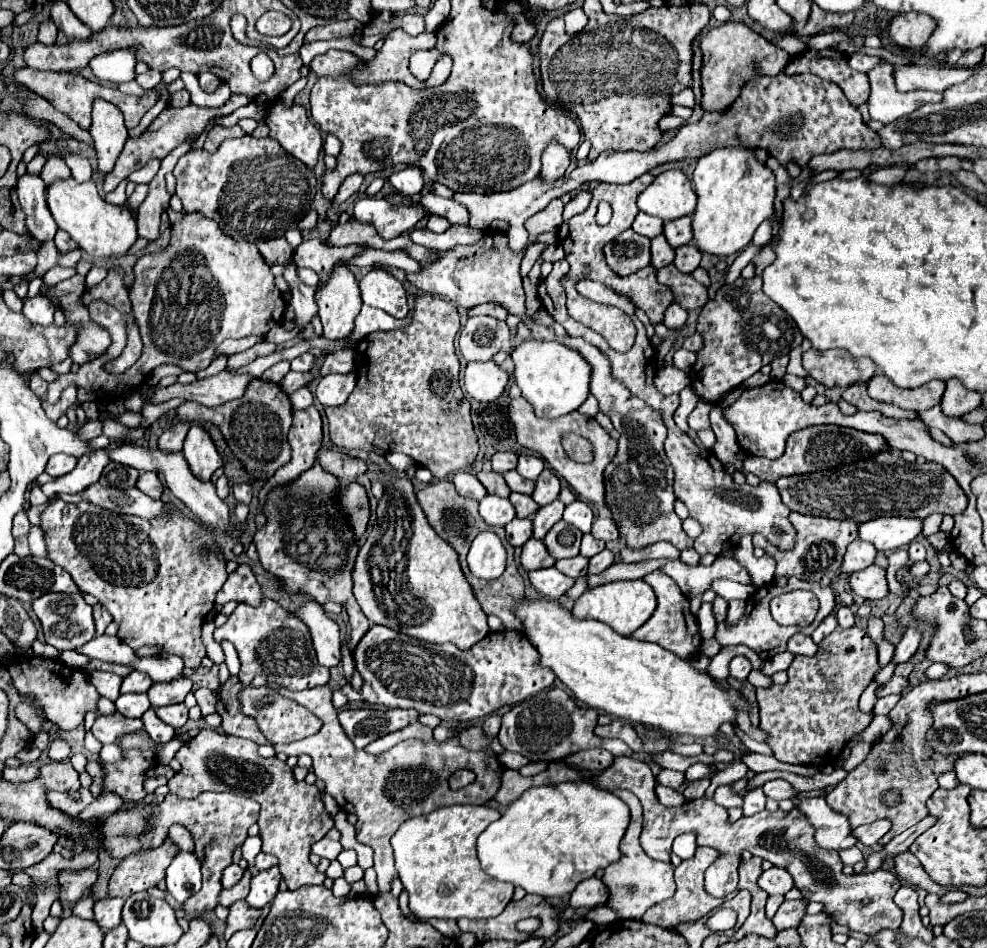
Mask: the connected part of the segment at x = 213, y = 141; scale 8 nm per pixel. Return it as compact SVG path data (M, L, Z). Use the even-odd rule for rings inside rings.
M214 126L212 130L208 130L208 138L204 142L204 150L206 152L216 152L220 142L226 138L240 138L246 132L240 126L232 126L232 128L224 128L224 126Z

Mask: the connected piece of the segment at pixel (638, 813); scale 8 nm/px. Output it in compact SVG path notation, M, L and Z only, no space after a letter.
M614 790L616 796L620 796L628 808L630 808L630 824L626 828L626 834L620 842L620 858L618 862L610 864L604 870L604 884L610 890L610 908L614 908L622 918L630 918L630 920L640 920L642 914L656 902L662 902L666 898L670 898L676 890L674 884L674 866L670 862L658 862L650 856L646 856L646 852L640 846L640 832L642 832L642 808L640 808L640 800L630 792L630 790Z

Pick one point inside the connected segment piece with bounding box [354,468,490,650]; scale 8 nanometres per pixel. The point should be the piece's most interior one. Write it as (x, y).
(406, 577)

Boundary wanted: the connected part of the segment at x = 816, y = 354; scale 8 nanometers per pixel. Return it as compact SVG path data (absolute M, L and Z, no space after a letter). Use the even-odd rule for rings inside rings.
M810 348L804 352L804 370L818 380L820 384L834 388L834 386L850 386L854 382L866 382L874 376L876 364L872 360L854 360L846 350L826 350L820 352Z

